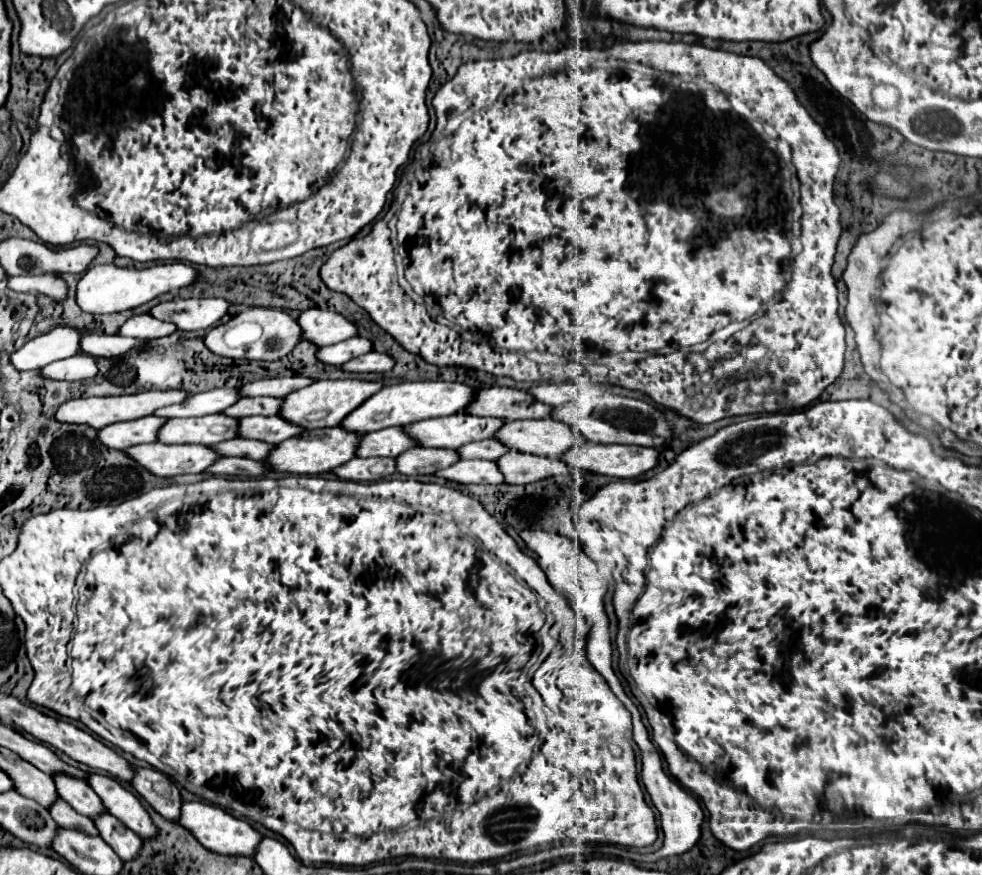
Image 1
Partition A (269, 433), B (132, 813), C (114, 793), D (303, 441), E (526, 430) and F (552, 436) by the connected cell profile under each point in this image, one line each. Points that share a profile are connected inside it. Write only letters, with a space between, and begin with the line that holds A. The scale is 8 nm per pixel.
A
B C
D
E F

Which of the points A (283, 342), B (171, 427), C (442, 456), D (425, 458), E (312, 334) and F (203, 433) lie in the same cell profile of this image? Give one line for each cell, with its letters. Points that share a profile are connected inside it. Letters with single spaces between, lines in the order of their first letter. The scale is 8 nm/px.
A
B F
C D
E

